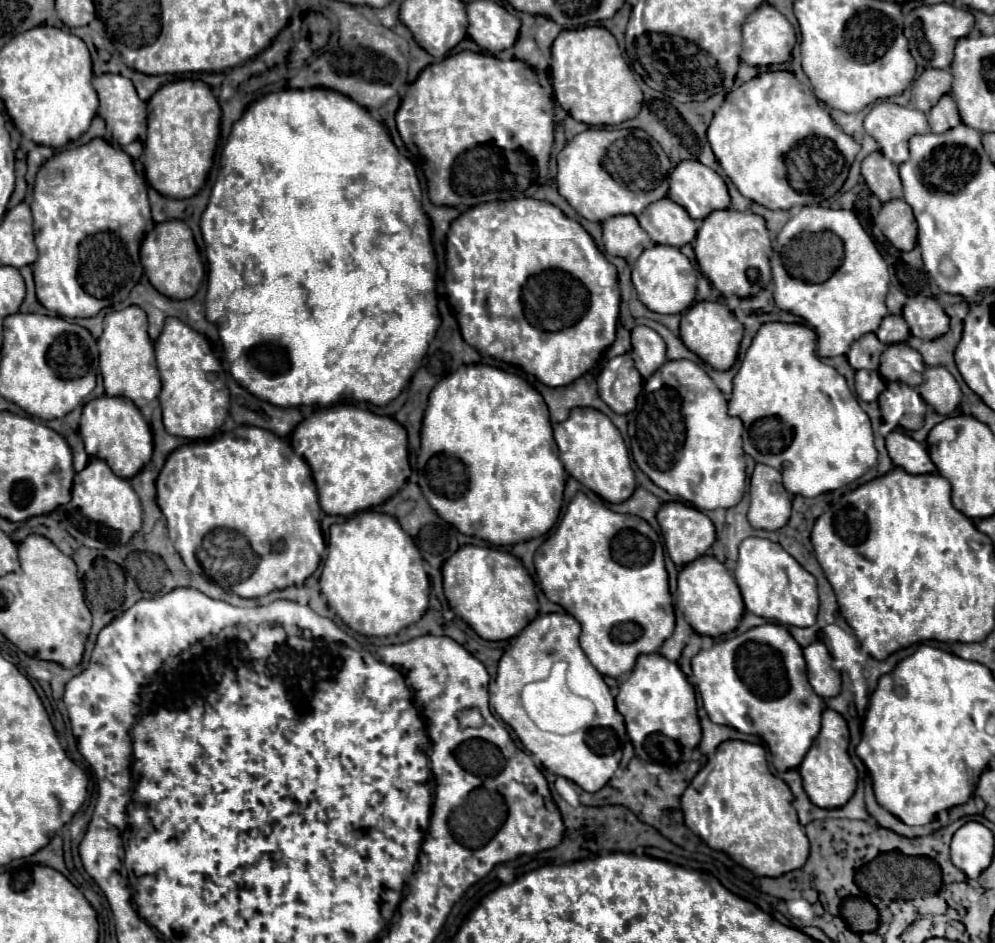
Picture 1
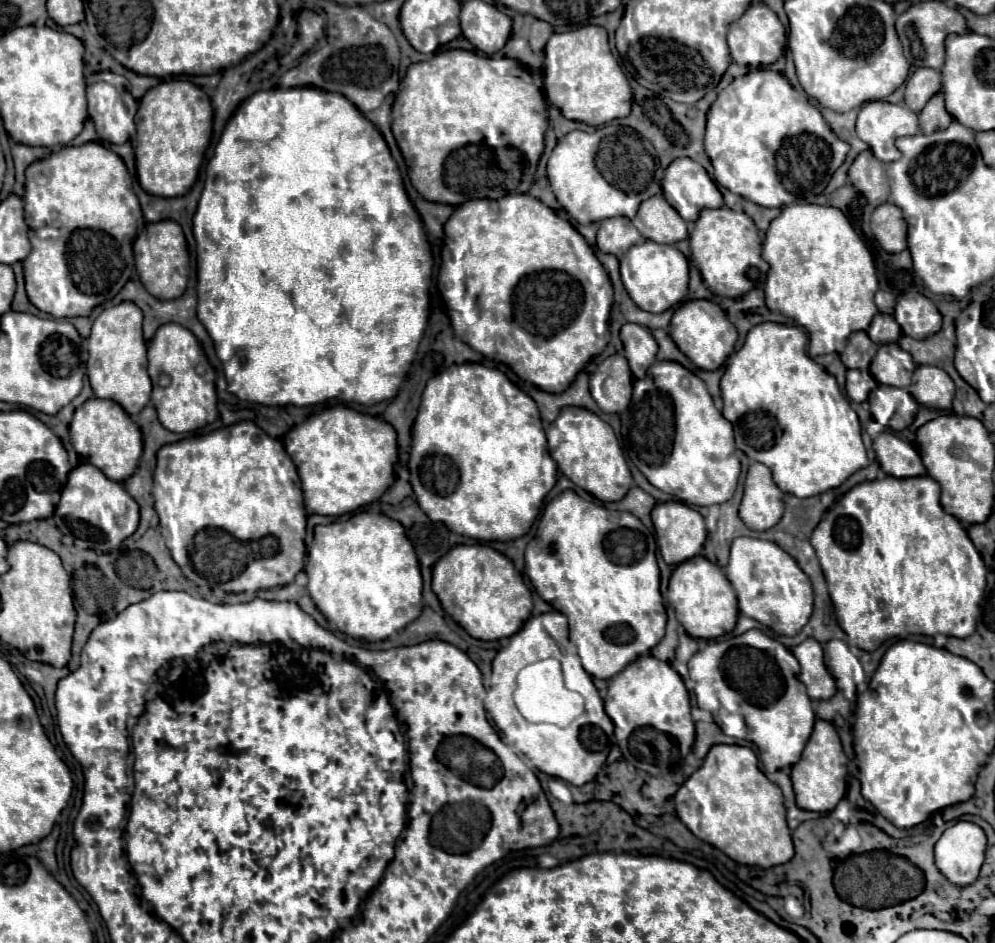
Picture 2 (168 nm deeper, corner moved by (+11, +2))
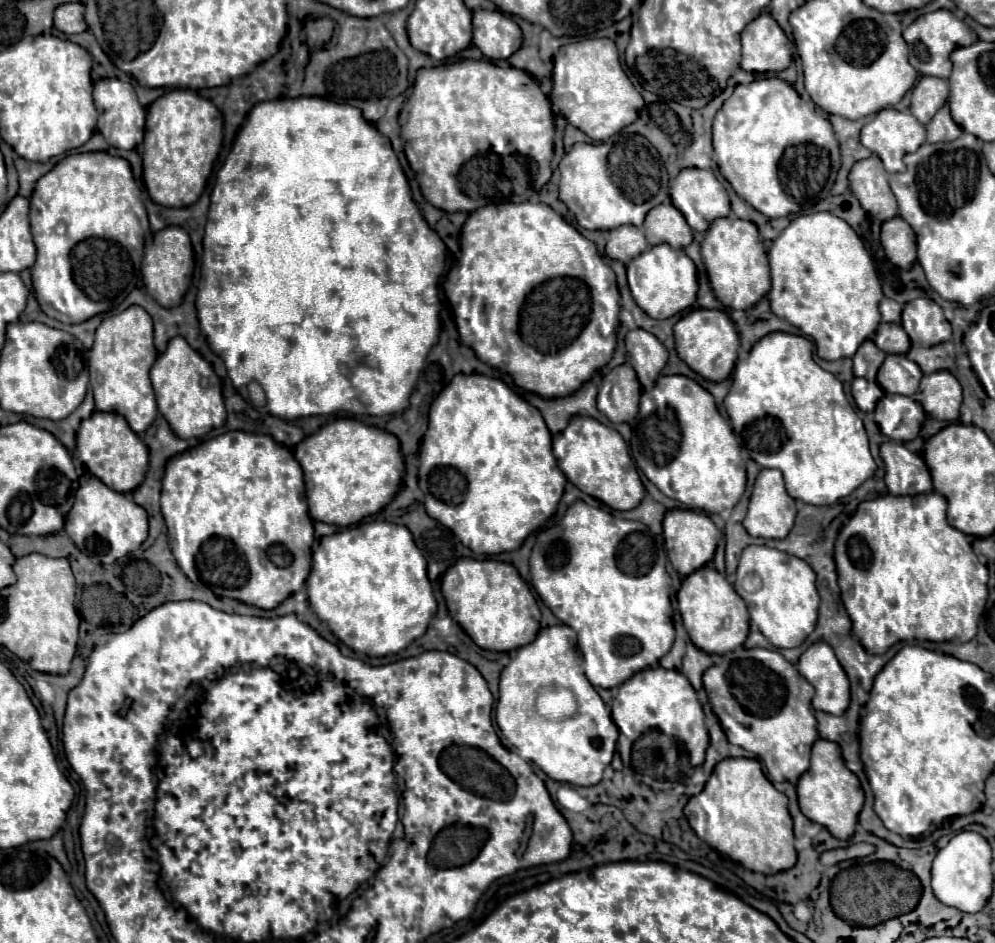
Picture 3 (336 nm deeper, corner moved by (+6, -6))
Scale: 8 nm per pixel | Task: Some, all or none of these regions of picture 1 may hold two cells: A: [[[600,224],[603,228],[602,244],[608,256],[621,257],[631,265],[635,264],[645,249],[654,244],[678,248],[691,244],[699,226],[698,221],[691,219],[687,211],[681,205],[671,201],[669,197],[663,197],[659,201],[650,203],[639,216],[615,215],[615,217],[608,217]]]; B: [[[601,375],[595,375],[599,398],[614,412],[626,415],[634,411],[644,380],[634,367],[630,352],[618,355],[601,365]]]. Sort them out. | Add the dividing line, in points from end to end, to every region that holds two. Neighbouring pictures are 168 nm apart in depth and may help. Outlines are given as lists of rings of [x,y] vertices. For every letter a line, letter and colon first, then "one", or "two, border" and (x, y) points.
A: two, border (636, 216), (639, 226), (654, 243)
B: one

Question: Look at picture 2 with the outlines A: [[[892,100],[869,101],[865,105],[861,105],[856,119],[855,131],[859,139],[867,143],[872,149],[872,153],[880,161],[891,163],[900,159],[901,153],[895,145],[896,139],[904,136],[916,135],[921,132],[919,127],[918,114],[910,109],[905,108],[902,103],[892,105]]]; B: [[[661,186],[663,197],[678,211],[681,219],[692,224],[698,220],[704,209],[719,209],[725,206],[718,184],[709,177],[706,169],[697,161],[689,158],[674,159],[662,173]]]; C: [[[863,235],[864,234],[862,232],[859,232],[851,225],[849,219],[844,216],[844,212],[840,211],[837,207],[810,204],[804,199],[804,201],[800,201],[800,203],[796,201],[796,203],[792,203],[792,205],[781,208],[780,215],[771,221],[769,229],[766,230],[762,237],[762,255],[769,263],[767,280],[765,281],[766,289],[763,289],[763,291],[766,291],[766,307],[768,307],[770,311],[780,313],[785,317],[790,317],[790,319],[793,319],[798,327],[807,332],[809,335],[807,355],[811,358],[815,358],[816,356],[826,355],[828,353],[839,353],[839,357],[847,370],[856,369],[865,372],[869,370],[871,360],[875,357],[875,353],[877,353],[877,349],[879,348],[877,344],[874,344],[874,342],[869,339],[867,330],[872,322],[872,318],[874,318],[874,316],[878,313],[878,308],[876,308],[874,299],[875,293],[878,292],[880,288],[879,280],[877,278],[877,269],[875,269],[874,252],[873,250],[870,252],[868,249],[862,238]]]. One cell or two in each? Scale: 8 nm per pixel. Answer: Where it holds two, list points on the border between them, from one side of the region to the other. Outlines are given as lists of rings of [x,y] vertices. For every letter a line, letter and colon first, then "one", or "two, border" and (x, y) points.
A: one
B: one
C: two, border (866, 332), (863, 330), (853, 332), (846, 340), (840, 354)

